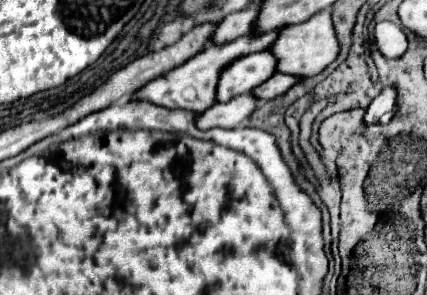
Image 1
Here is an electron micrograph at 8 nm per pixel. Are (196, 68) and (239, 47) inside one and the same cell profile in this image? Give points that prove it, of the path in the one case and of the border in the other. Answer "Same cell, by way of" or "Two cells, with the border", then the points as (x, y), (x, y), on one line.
Same cell, by way of (217, 57)

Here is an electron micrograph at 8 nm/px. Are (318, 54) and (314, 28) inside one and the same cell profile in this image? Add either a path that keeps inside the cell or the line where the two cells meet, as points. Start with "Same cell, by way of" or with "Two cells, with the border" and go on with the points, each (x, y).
Same cell, by way of (314, 47)

